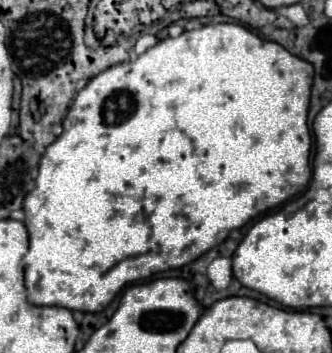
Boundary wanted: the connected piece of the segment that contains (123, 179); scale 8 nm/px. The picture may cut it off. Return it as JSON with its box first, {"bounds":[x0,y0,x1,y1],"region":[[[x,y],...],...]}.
{"bounds":[23,24,313,312],"region":[[[207,24],[197,30],[187,30],[177,38],[159,40],[137,60],[111,66],[91,78],[89,84],[75,96],[63,120],[61,136],[47,146],[39,162],[35,188],[23,202],[25,228],[29,232],[29,252],[23,258],[27,300],[33,306],[61,306],[67,310],[101,312],[127,284],[145,280],[165,270],[181,268],[197,260],[201,254],[219,246],[231,230],[245,226],[249,220],[267,210],[281,208],[294,196],[301,194],[311,178],[311,136],[307,128],[311,84],[313,66],[309,62],[293,56],[281,44],[261,40],[241,24]]]}

